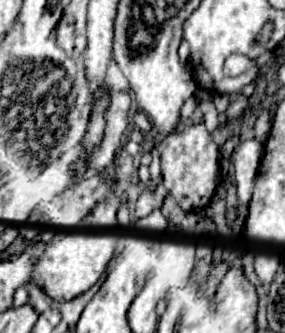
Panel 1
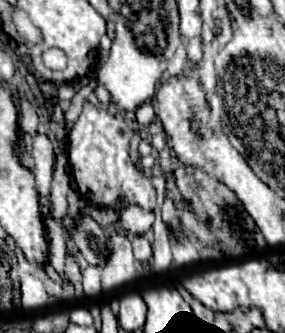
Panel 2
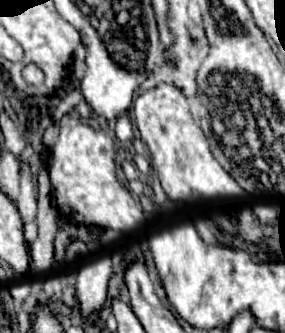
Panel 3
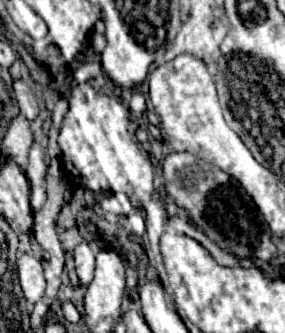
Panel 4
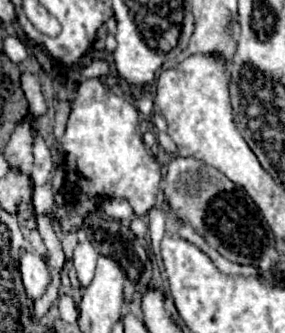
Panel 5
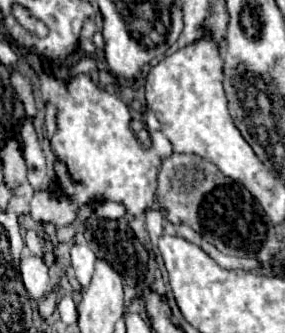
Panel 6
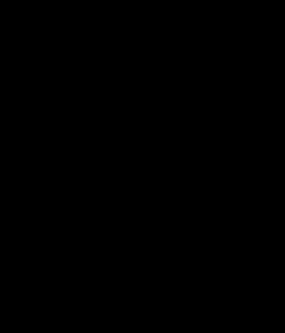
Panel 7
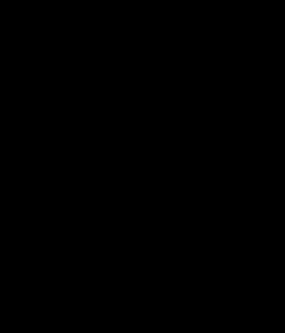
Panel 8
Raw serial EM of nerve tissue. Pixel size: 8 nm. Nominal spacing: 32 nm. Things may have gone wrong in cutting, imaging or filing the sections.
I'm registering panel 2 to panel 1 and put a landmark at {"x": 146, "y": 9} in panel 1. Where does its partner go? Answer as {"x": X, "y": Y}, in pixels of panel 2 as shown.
{"x": 143, "y": 2}

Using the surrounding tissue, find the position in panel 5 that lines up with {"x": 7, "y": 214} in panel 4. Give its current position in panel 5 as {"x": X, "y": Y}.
{"x": 10, "y": 210}

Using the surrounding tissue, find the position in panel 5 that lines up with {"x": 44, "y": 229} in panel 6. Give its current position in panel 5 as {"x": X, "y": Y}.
{"x": 47, "y": 227}

